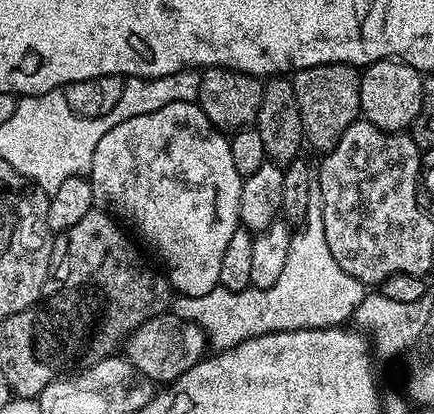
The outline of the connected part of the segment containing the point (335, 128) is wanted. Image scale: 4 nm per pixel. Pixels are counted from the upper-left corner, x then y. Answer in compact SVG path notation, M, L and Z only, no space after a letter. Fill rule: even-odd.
M342 62L319 64L306 70L296 71L291 81L295 88L295 100L299 100L299 112L305 129L305 141L311 147L328 152L339 144L339 136L347 132L351 123L358 121L361 114L359 88L361 75L358 67Z

